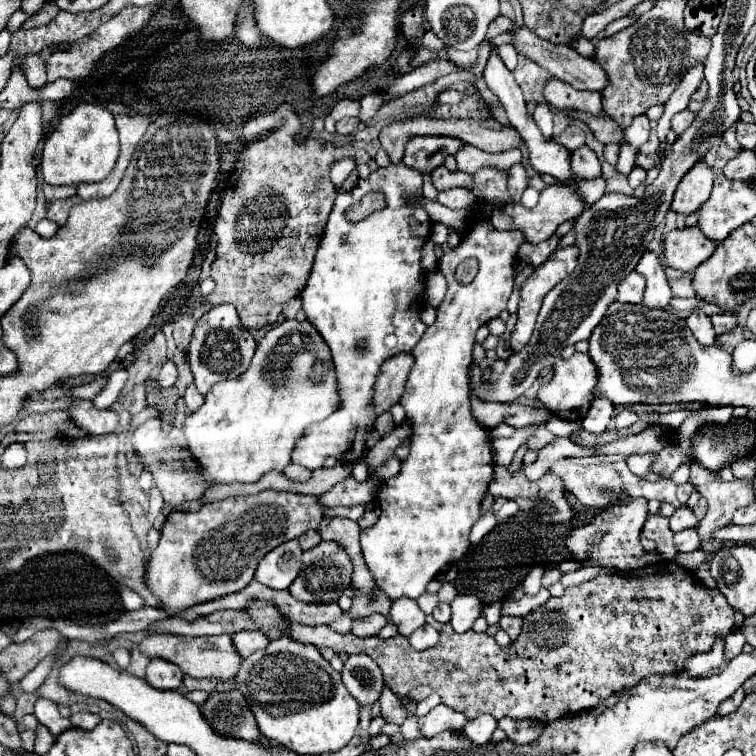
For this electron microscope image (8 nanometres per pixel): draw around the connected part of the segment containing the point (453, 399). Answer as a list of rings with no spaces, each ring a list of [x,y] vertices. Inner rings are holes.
[[[478,199],[476,207],[474,207],[474,223],[472,223],[472,227],[470,227],[468,231],[464,231],[464,235],[462,235],[458,247],[454,247],[450,253],[446,253],[446,255],[438,261],[438,269],[442,271],[442,275],[444,275],[446,281],[448,281],[448,293],[446,293],[442,305],[438,307],[436,323],[426,329],[424,339],[420,339],[420,343],[412,349],[414,367],[412,367],[412,371],[410,371],[410,375],[408,375],[406,389],[404,389],[404,395],[402,395],[402,399],[400,399],[400,405],[406,409],[406,417],[408,417],[410,427],[412,427],[412,435],[410,435],[410,455],[402,461],[400,473],[398,473],[396,477],[386,479],[386,481],[380,485],[380,491],[378,491],[378,497],[376,497],[376,499],[378,499],[378,505],[380,505],[382,513],[380,513],[378,521],[376,521],[372,527],[368,527],[368,529],[360,529],[360,545],[362,545],[362,551],[364,551],[364,559],[368,559],[368,565],[372,567],[372,575],[376,575],[376,583],[380,583],[380,589],[382,589],[392,601],[398,599],[398,597],[402,597],[402,595],[412,597],[412,599],[418,599],[418,597],[426,591],[426,585],[428,585],[448,563],[458,563],[458,561],[464,557],[464,553],[466,553],[468,547],[470,547],[470,541],[468,541],[470,529],[472,529],[472,525],[482,517],[482,501],[484,501],[484,497],[486,497],[486,493],[488,493],[488,485],[490,485],[492,475],[494,475],[494,459],[492,459],[492,447],[490,447],[490,429],[484,427],[484,425],[480,425],[480,423],[472,417],[472,413],[470,413],[470,403],[468,403],[468,395],[470,395],[468,369],[470,369],[470,365],[472,365],[472,351],[474,351],[474,343],[476,343],[476,331],[478,331],[482,325],[486,325],[490,319],[498,317],[498,315],[506,309],[506,303],[508,303],[508,299],[510,299],[512,285],[514,285],[514,271],[516,271],[516,263],[518,263],[518,249],[520,249],[522,243],[526,243],[526,237],[524,237],[524,233],[522,233],[520,229],[498,231],[498,229],[492,227],[490,217],[492,217],[492,211],[498,209],[498,207],[500,207],[500,203],[496,203],[496,201]],[[472,257],[478,259],[478,273],[476,273],[476,277],[474,277],[472,283],[462,285],[462,283],[456,279],[456,269],[458,269],[458,265],[460,265],[462,261],[472,259]]]

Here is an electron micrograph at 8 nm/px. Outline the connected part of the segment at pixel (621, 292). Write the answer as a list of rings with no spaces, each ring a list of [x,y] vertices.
[[[632,271],[624,283],[618,287],[618,301],[620,303],[640,303],[644,295],[644,277],[636,271]]]

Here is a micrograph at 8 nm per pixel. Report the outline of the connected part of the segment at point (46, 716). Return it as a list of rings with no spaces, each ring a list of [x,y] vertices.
[[[38,699],[38,701],[36,701],[34,715],[36,715],[36,719],[38,719],[42,725],[46,725],[46,727],[50,729],[50,733],[52,733],[54,737],[58,737],[60,731],[72,727],[70,719],[64,719],[64,717],[60,715],[58,705],[56,705],[54,701],[48,701],[48,699]]]

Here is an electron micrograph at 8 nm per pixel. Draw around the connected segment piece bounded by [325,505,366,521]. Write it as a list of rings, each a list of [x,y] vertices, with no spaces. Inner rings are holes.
[[[354,506],[354,507],[337,507],[332,509],[327,509],[325,514],[326,516],[333,516],[333,515],[342,515],[344,517],[348,517],[348,519],[360,519],[362,517],[362,513],[366,510],[366,506]]]

